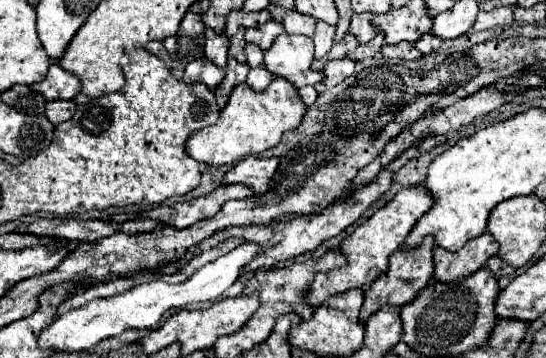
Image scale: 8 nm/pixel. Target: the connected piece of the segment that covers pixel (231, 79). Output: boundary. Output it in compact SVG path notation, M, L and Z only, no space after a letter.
M229 58L229 64L227 64L227 76L223 78L223 82L219 84L219 88L215 90L215 96L217 96L217 106L219 110L225 108L227 100L229 100L229 94L235 86L243 84L245 78L247 78L247 72L249 72L249 66L247 64L239 64L237 60Z

